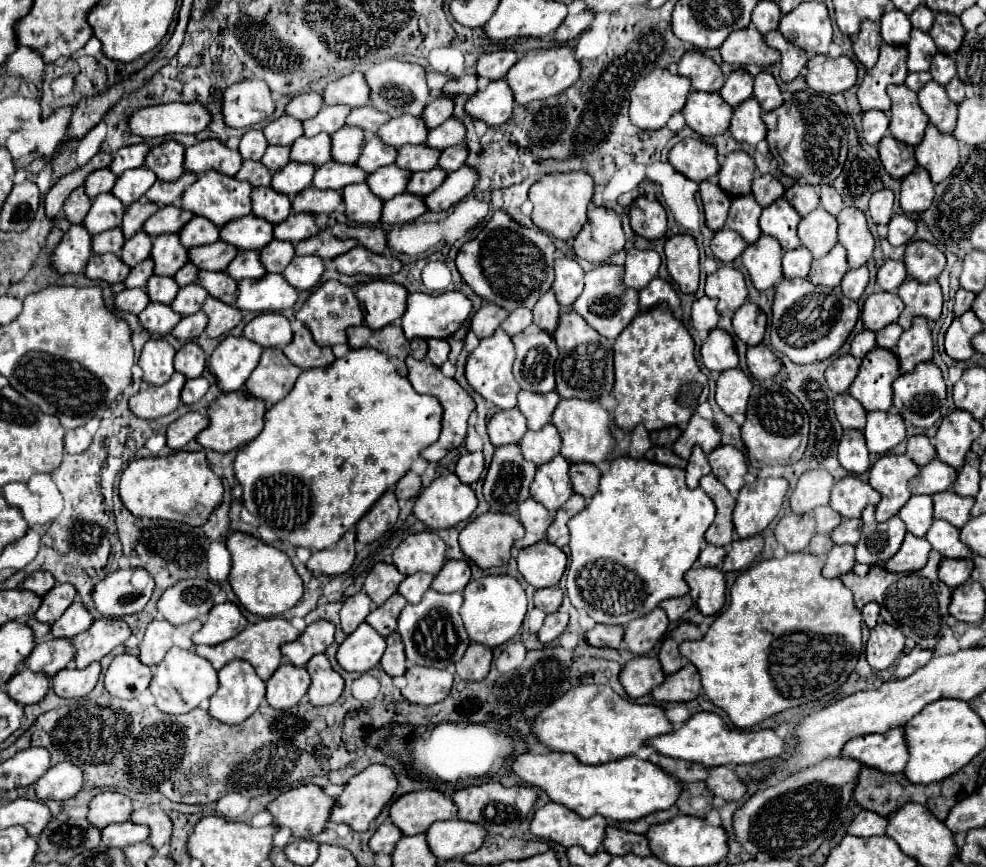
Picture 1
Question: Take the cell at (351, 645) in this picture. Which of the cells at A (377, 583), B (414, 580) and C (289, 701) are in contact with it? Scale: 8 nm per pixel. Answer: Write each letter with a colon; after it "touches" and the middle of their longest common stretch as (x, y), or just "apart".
A: apart
B: apart
C: apart

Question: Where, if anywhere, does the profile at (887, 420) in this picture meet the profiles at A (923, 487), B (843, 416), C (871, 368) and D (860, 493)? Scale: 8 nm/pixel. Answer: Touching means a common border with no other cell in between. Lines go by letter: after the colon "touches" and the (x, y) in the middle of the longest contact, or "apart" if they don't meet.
A: apart
B: touches (865, 421)
C: touches (879, 410)
D: apart

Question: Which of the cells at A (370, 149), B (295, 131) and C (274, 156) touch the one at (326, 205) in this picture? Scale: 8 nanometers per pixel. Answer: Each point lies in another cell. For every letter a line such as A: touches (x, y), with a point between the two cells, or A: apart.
A: apart
B: apart
C: apart

